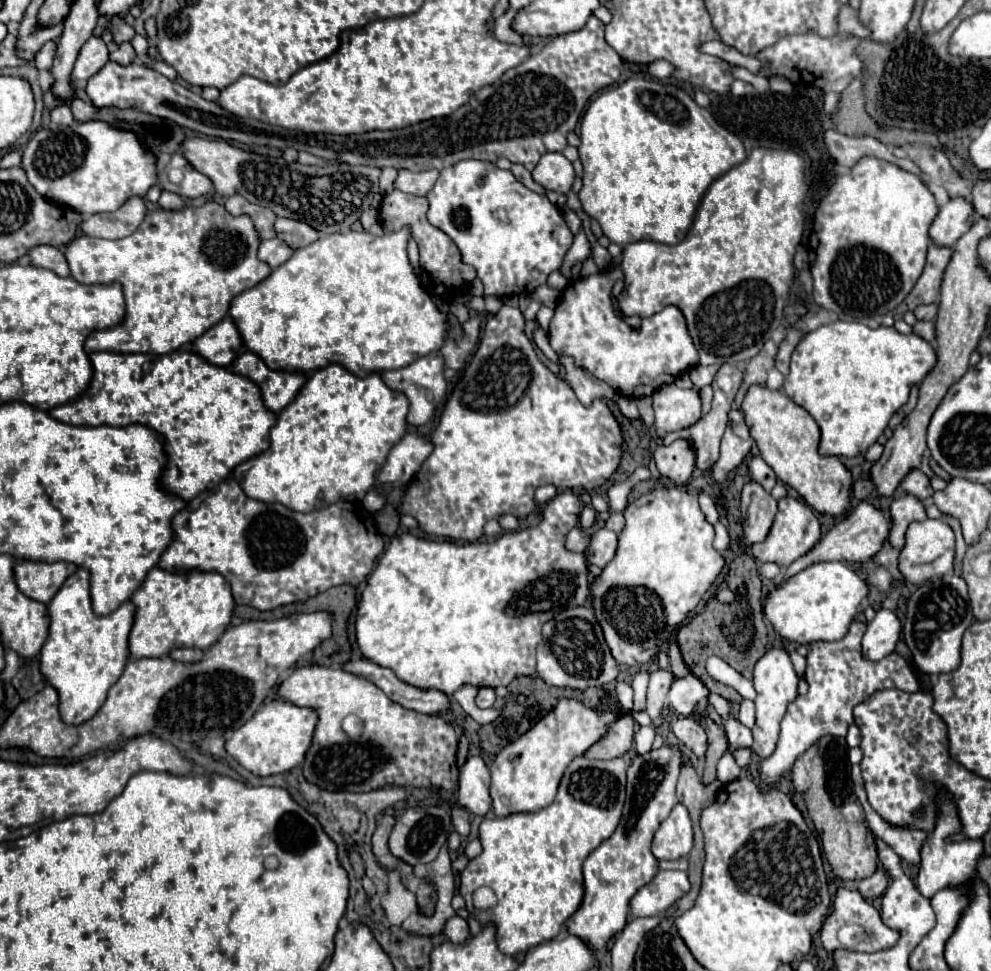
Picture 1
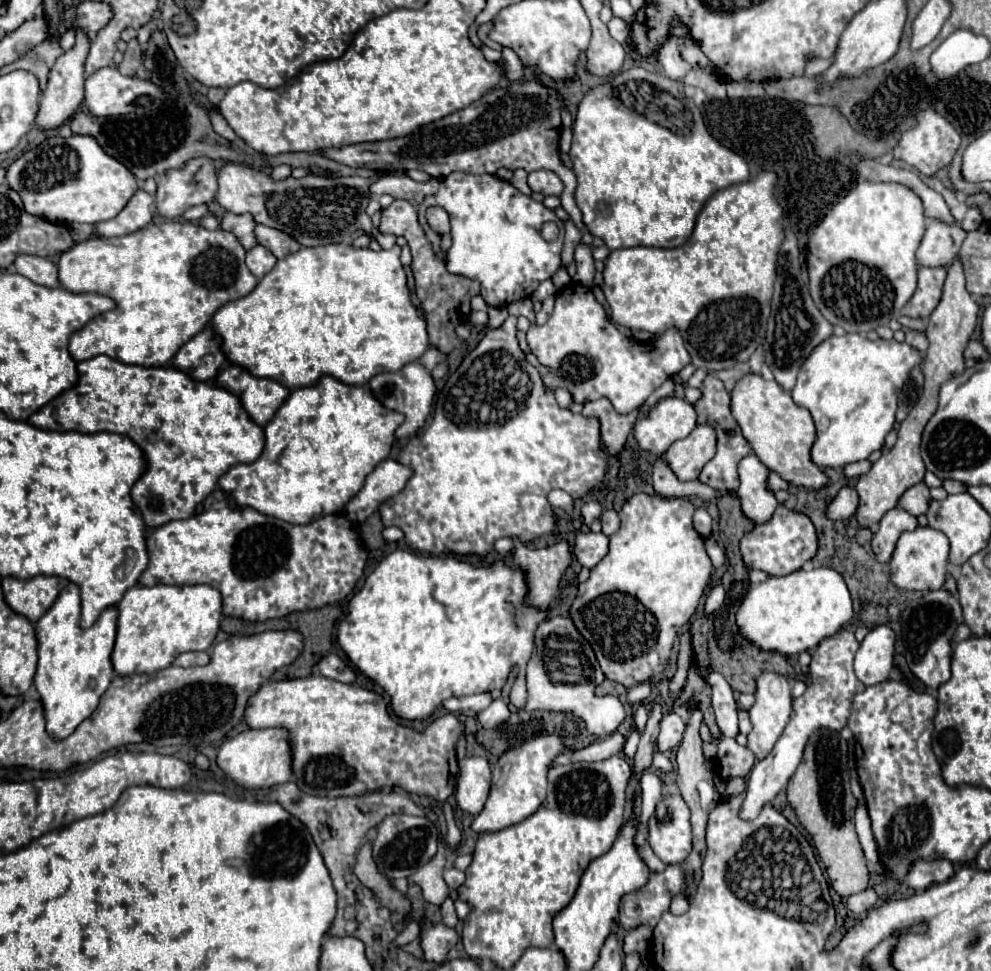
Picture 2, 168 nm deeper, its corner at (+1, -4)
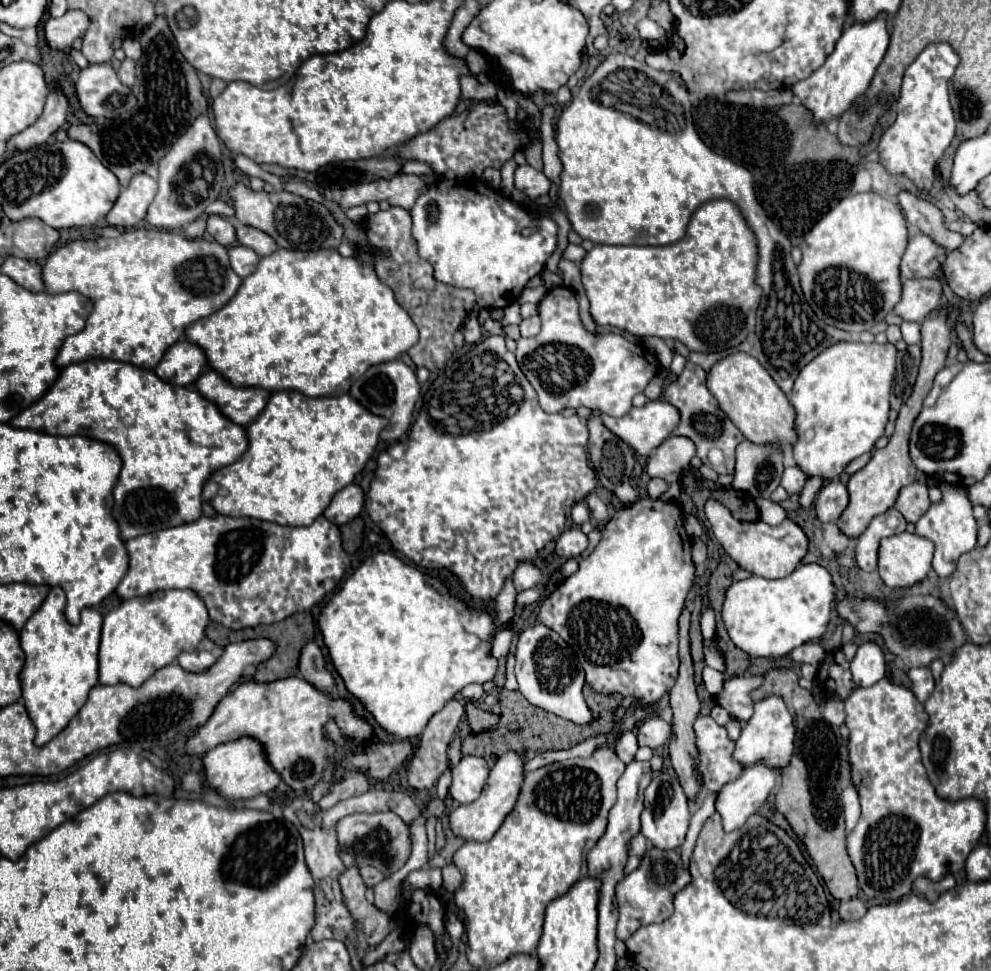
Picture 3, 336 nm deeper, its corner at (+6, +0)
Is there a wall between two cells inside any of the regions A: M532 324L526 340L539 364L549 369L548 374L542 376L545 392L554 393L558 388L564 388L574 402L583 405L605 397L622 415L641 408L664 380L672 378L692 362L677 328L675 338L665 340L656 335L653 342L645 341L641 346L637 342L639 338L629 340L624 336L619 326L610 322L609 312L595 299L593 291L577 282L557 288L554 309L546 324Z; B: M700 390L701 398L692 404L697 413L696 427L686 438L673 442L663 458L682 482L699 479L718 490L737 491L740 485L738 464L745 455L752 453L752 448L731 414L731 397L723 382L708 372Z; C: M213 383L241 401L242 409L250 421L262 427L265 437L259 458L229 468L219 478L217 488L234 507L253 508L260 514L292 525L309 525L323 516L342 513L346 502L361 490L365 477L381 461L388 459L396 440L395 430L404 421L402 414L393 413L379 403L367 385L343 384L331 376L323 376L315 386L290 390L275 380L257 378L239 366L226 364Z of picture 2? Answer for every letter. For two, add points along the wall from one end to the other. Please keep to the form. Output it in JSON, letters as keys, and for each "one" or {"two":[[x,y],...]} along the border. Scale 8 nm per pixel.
{"A":"one","B":{"two":[[697,425],[706,423],[713,430],[716,437],[715,451],[701,467],[699,478]]},"C":{"two":[[290,390],[273,415],[262,427]]}}

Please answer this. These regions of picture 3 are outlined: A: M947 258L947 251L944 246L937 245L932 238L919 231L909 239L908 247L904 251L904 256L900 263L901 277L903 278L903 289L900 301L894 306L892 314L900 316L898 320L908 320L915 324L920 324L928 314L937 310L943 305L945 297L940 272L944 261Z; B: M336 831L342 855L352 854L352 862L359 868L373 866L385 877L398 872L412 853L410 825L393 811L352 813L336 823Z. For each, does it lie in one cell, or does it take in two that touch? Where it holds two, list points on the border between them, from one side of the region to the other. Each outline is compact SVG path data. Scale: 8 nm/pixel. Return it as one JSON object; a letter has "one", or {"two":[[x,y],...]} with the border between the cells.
{"A":{"two":[[937,275],[920,277],[903,279]]},"B":"one"}

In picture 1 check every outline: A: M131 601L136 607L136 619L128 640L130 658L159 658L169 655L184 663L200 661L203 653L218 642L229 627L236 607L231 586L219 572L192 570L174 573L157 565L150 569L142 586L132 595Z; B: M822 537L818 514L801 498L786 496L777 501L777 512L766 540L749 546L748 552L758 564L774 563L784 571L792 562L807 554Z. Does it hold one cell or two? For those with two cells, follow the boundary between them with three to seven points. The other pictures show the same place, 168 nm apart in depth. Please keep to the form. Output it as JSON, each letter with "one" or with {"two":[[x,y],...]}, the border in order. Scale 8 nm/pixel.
{"A":{"two":[[204,651],[197,647],[177,647],[168,654]]},"B":"one"}

